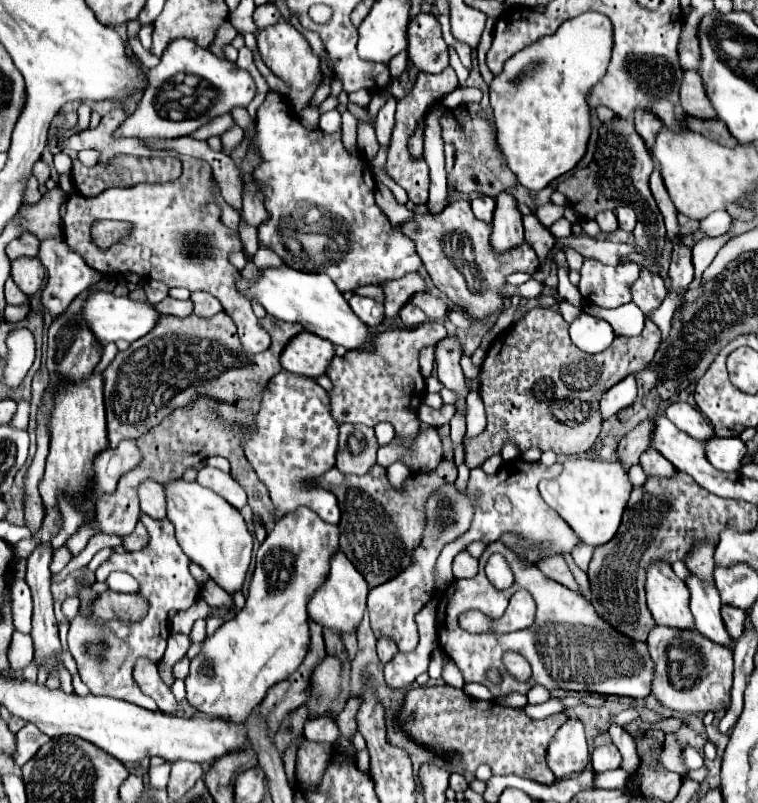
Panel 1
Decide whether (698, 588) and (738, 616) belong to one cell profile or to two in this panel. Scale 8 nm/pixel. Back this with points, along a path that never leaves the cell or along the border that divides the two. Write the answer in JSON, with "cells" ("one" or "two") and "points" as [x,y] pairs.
{"cells":"two","points":[[723,605],[723,607],[721,608],[721,616],[724,620],[726,629],[728,630],[730,637],[732,637],[732,639],[735,642]]}

